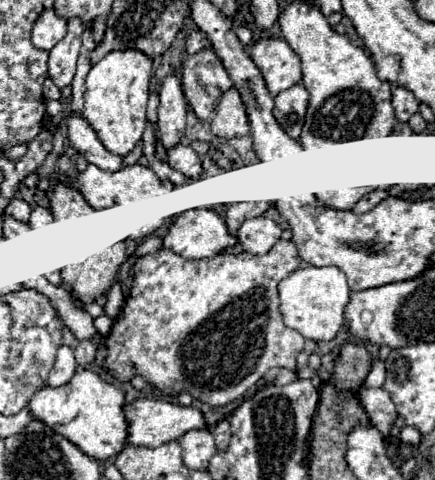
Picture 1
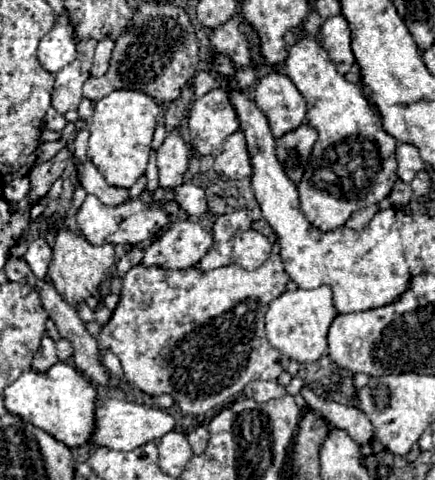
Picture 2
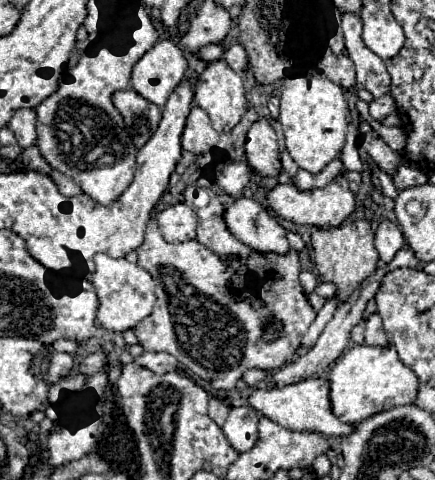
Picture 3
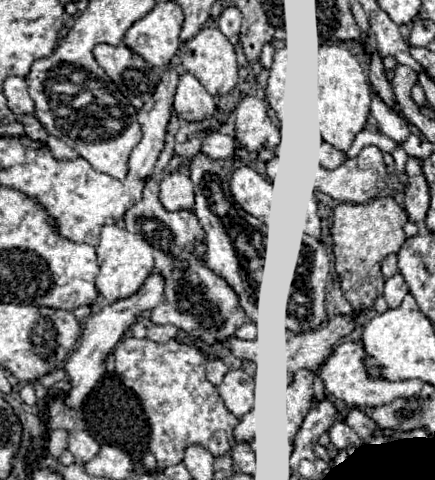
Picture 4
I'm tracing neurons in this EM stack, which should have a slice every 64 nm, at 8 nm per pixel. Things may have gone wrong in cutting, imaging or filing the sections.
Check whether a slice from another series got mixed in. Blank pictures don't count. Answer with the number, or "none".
none

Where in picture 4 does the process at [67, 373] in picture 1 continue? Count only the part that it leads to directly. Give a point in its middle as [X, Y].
[395, 291]

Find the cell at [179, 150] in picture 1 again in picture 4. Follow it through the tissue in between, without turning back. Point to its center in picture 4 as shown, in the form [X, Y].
[218, 146]

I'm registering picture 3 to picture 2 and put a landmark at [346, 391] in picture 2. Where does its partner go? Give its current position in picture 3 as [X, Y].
[72, 357]

